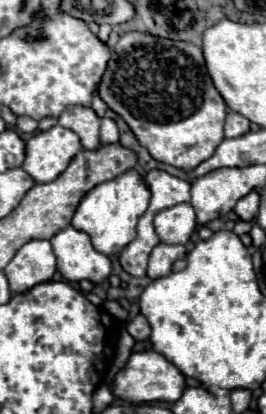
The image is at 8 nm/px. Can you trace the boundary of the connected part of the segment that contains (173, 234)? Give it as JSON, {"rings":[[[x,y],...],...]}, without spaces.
{"rings":[[[183,202],[183,204],[161,210],[155,216],[153,224],[155,224],[155,232],[157,232],[161,242],[165,242],[165,244],[185,244],[191,238],[193,230],[197,228],[195,210],[193,210],[191,204]]]}

